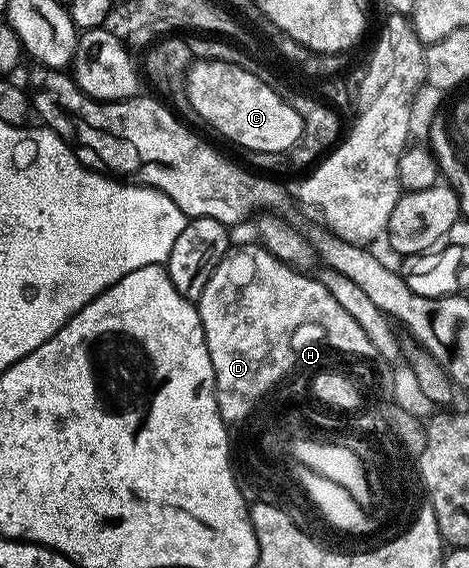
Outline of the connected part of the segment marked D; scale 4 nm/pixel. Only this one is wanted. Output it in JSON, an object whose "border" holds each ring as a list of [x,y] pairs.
{"border":[[[261,245],[237,247],[220,261],[208,285],[204,285],[204,293],[196,301],[204,341],[208,345],[208,357],[212,357],[216,401],[223,420],[244,415],[258,394],[286,370],[289,362],[286,339],[290,336],[290,327],[298,323],[298,283],[302,283],[306,276],[301,270],[281,263]]]}

